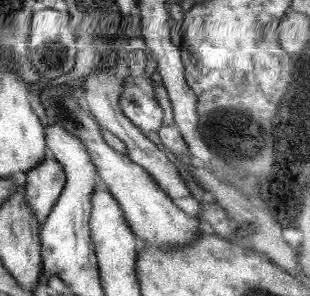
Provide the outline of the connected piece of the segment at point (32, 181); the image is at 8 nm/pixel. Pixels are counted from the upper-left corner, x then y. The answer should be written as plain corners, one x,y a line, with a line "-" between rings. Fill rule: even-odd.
47,153
44,160
26,174
26,202
42,225
66,184
65,172
56,159

